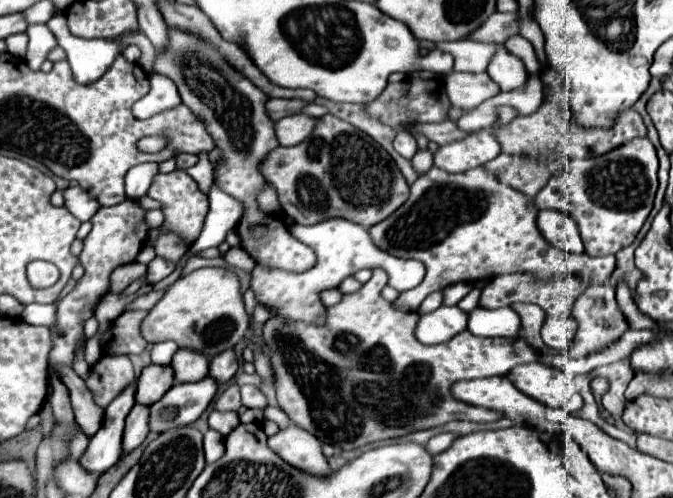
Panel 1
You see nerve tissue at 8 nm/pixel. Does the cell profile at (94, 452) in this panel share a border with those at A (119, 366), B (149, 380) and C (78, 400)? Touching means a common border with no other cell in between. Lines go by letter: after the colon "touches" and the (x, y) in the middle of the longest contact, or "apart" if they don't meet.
A: touches (119, 393)
B: touches (135, 392)
C: touches (101, 425)

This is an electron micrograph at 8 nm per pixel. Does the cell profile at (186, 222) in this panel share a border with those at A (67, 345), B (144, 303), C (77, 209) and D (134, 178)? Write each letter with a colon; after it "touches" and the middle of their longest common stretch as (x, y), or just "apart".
A: touches (147, 236)
B: apart
C: apart
D: touches (151, 183)

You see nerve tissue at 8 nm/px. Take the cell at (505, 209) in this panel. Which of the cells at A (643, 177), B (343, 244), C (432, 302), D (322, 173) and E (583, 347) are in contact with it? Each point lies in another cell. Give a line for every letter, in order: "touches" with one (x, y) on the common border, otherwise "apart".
A: touches (599, 255)
B: touches (399, 257)
C: touches (427, 296)
D: touches (392, 212)
E: touches (599, 283)

